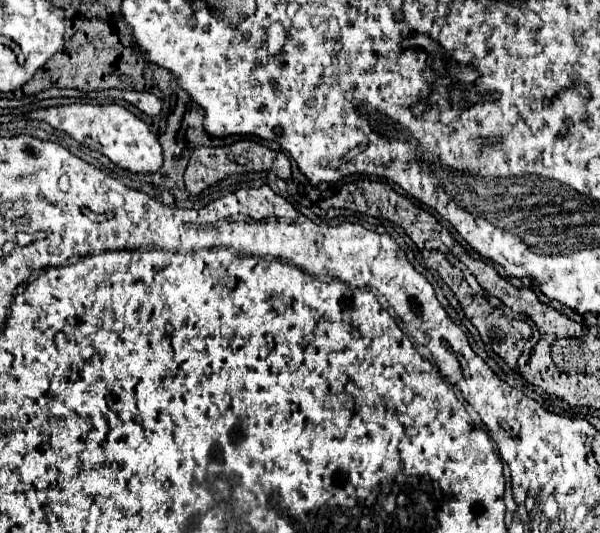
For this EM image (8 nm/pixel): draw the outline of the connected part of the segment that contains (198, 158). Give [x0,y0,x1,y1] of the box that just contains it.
[184,139,292,195]

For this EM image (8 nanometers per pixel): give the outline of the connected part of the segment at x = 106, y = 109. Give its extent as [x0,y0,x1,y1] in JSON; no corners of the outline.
[30,103,162,173]

